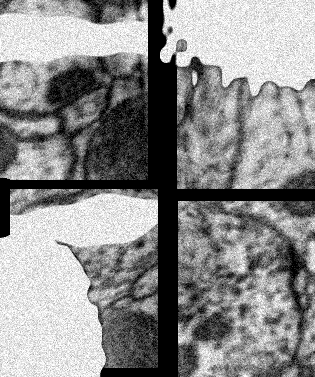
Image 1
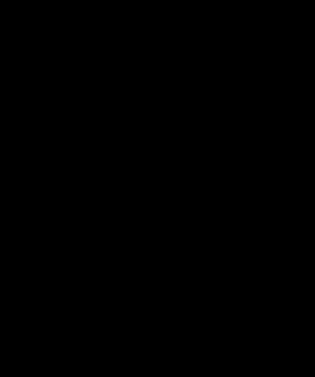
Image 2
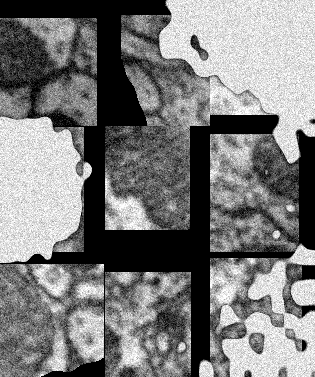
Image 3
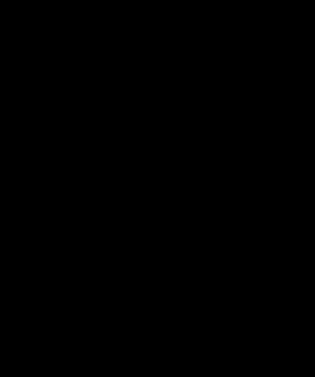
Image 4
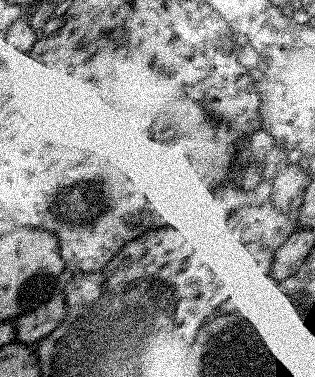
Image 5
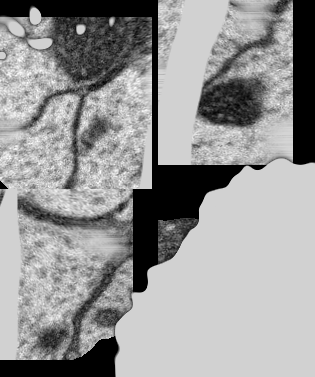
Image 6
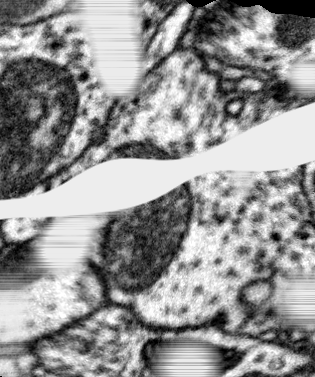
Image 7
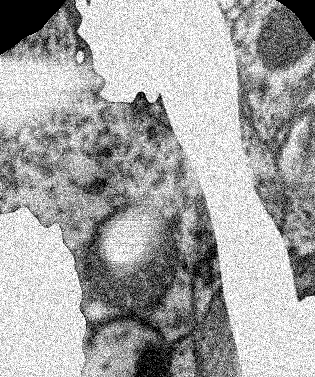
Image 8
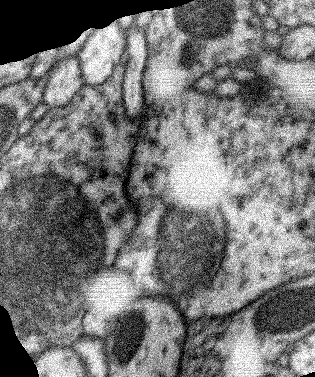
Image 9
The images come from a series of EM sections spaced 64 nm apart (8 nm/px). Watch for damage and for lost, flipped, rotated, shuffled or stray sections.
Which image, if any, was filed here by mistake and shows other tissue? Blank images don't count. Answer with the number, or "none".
6

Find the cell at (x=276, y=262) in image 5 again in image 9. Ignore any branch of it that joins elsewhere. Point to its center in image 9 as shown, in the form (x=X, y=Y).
(x=64, y=80)

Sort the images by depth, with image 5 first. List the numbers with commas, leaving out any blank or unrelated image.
5, 1, 3, 9, 8, 7

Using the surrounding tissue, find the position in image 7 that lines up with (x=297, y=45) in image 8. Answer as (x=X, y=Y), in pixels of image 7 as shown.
(x=281, y=23)

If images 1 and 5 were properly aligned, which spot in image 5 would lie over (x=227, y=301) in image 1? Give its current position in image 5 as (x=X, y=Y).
(x=185, y=84)

